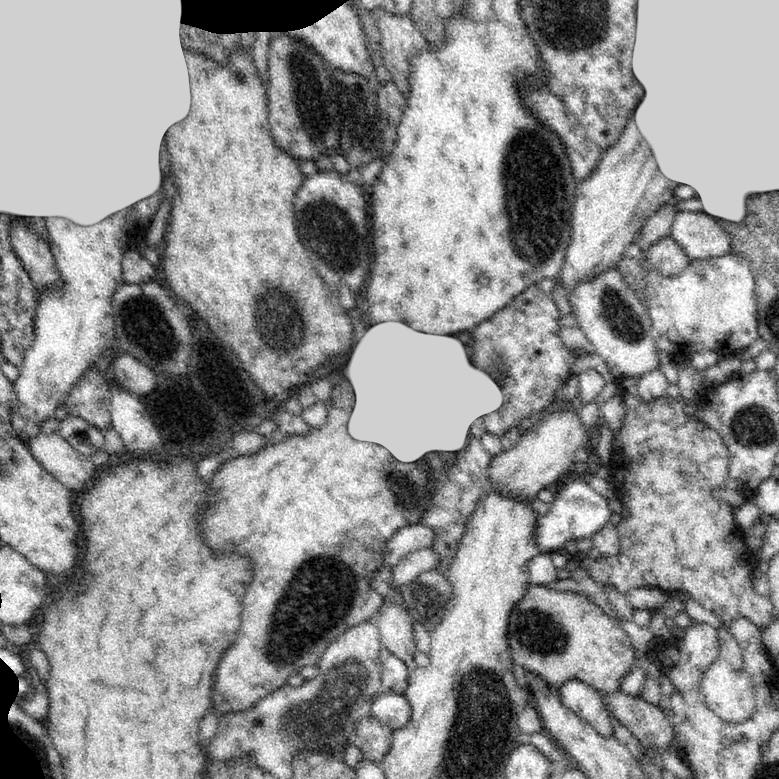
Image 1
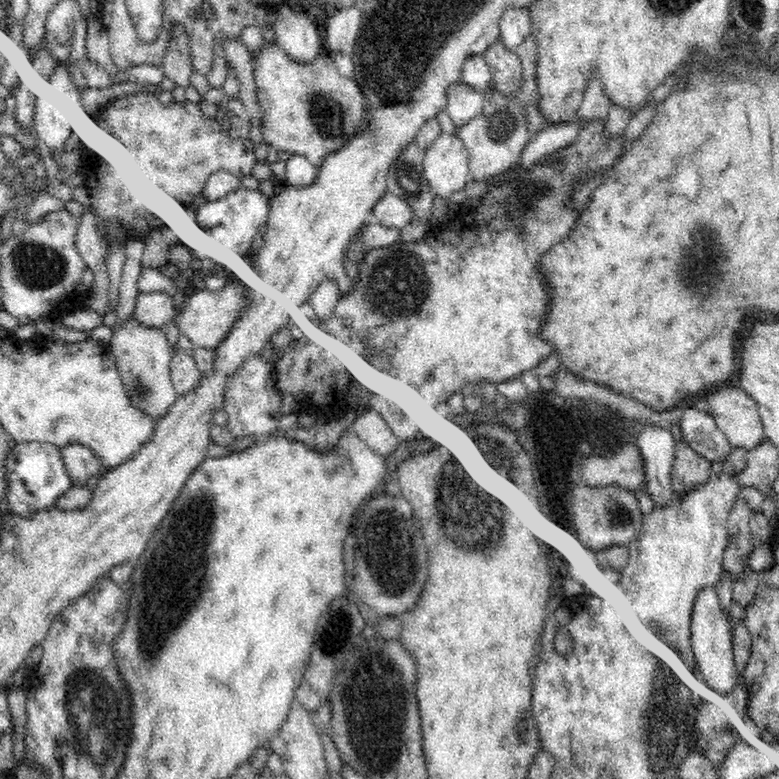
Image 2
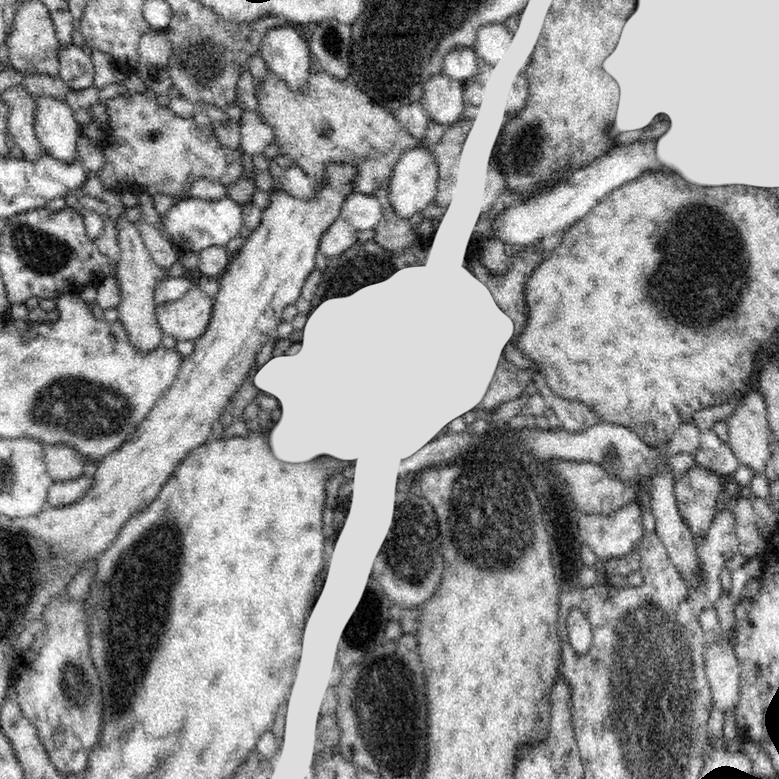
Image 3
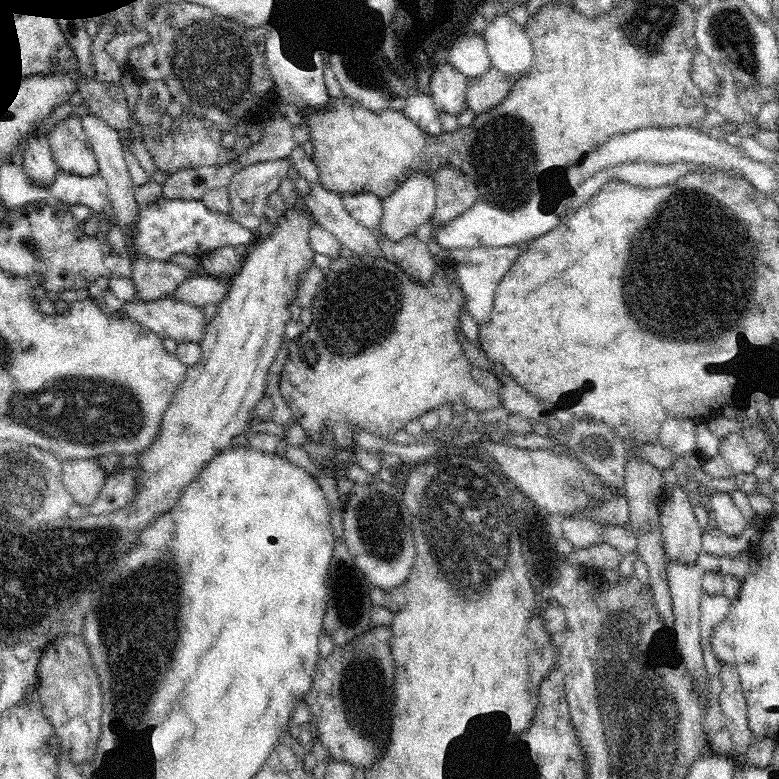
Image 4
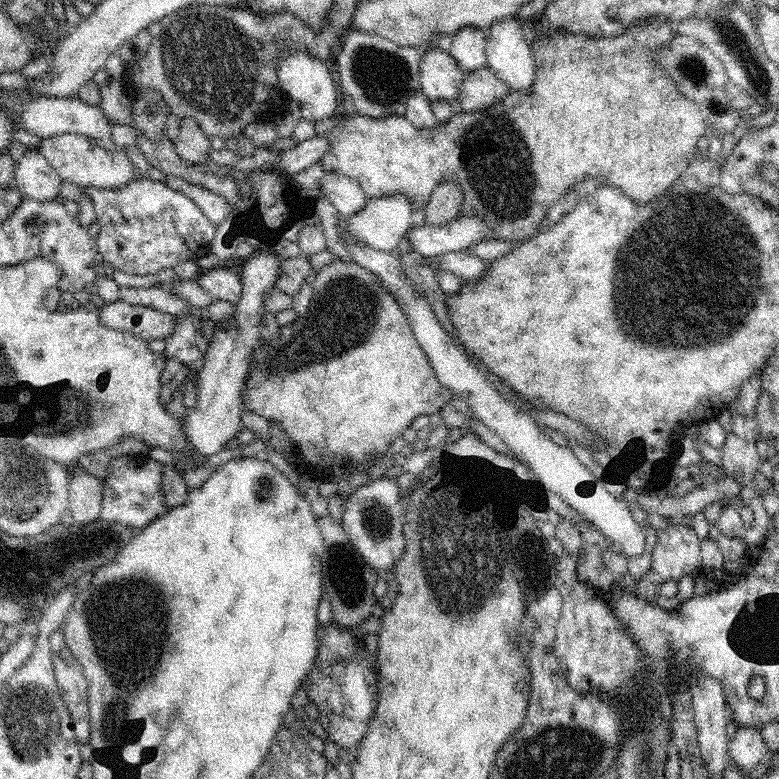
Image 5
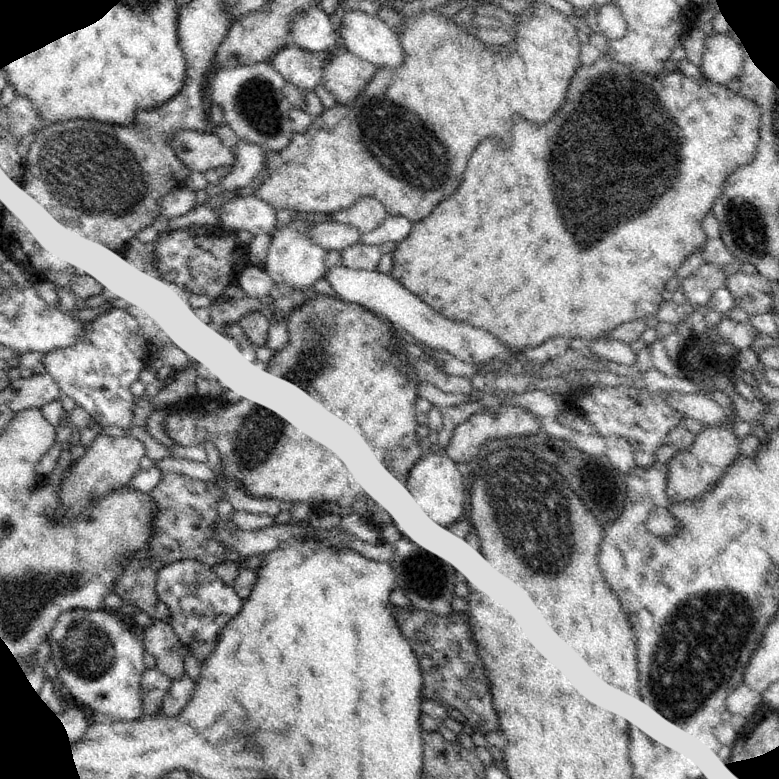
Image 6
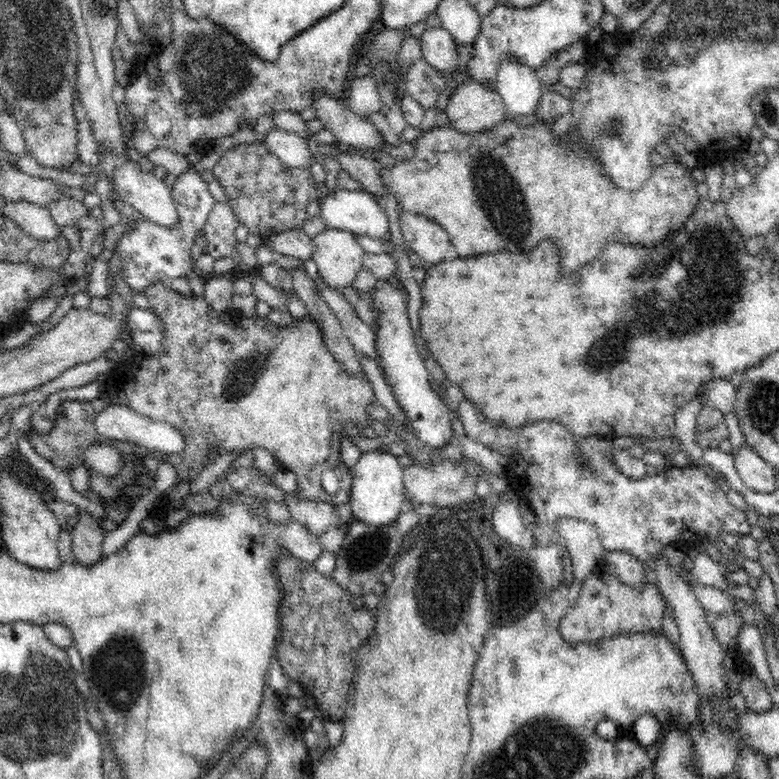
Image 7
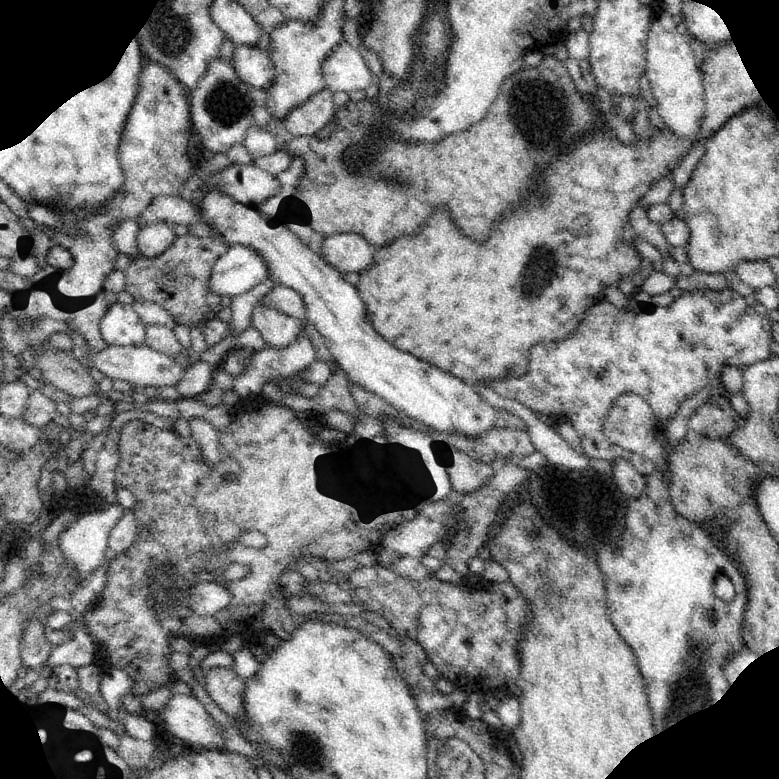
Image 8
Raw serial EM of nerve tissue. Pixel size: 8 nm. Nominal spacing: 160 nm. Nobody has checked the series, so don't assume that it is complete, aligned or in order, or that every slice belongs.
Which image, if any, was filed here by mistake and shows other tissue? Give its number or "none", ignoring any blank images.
none

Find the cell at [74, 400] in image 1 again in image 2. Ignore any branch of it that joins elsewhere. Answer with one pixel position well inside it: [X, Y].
[690, 469]

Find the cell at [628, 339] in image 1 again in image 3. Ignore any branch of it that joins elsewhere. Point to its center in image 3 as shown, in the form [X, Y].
[138, 275]

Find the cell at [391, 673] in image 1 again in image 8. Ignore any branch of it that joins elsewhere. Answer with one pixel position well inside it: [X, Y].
[254, 66]

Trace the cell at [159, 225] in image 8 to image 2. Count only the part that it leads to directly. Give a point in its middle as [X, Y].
[392, 212]

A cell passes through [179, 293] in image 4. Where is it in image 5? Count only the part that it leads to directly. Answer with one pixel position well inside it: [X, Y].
[225, 285]

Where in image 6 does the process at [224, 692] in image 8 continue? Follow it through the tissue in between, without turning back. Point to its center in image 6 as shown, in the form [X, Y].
[160, 638]

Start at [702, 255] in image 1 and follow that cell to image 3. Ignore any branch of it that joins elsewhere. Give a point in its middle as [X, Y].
[9, 476]

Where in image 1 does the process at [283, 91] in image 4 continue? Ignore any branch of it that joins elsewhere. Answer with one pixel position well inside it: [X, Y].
[586, 702]

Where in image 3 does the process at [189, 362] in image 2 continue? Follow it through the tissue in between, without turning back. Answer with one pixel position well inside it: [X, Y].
[76, 381]

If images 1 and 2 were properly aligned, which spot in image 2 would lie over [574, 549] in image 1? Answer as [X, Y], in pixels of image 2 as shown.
[258, 181]

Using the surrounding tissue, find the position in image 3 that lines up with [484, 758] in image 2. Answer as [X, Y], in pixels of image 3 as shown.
[506, 756]

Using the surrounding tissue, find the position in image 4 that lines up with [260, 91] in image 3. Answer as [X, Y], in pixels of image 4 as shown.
[271, 95]

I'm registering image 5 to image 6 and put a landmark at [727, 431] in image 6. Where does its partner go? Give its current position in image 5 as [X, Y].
[662, 581]

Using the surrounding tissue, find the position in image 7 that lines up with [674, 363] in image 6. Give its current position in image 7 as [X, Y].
[645, 496]

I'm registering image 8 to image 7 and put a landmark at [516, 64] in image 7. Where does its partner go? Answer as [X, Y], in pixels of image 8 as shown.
[324, 46]

